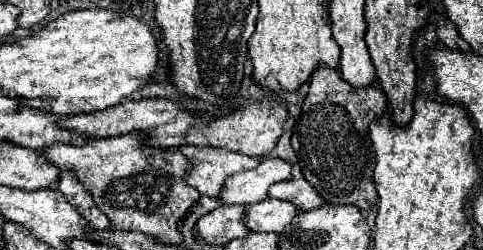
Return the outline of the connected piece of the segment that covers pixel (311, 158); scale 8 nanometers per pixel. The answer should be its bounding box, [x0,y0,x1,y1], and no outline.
[291,65,387,211]

